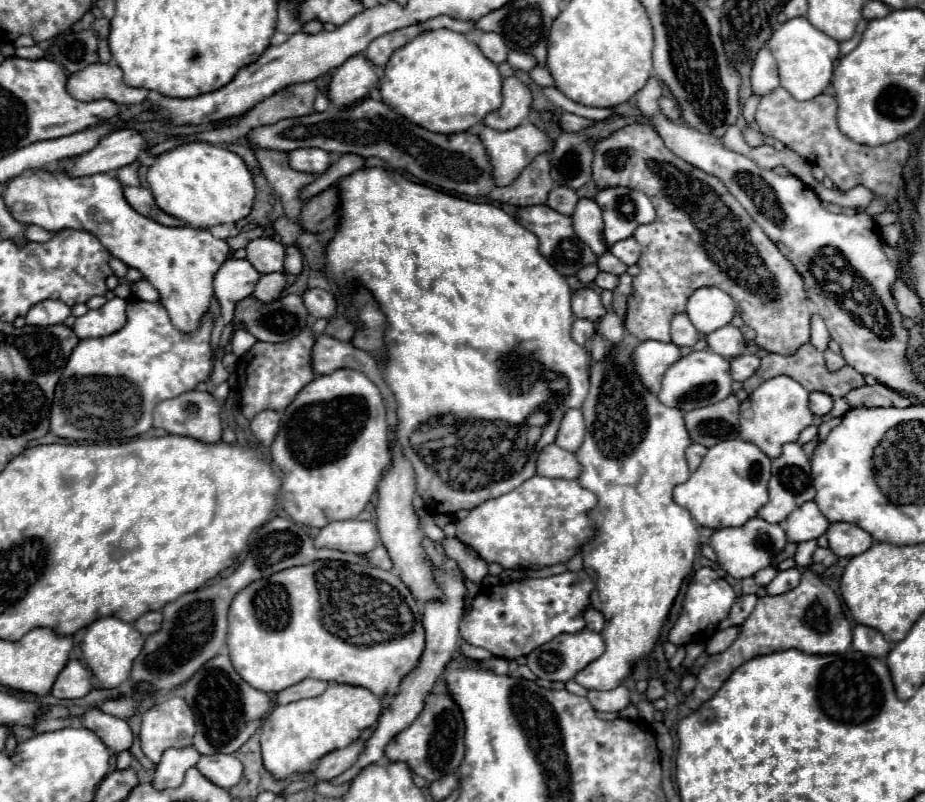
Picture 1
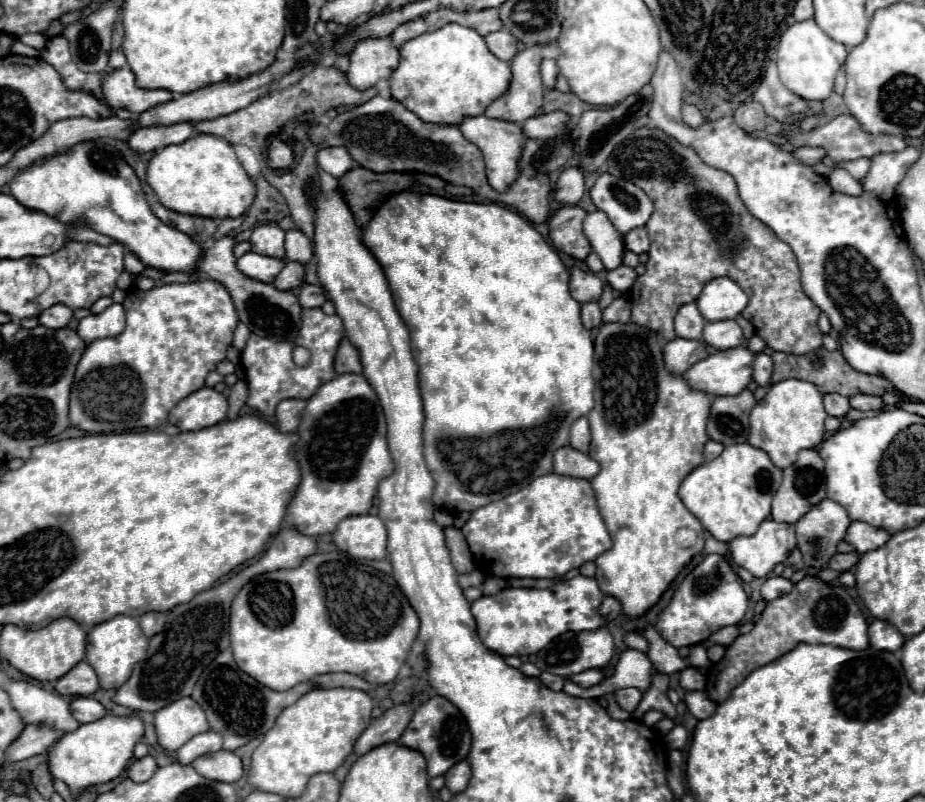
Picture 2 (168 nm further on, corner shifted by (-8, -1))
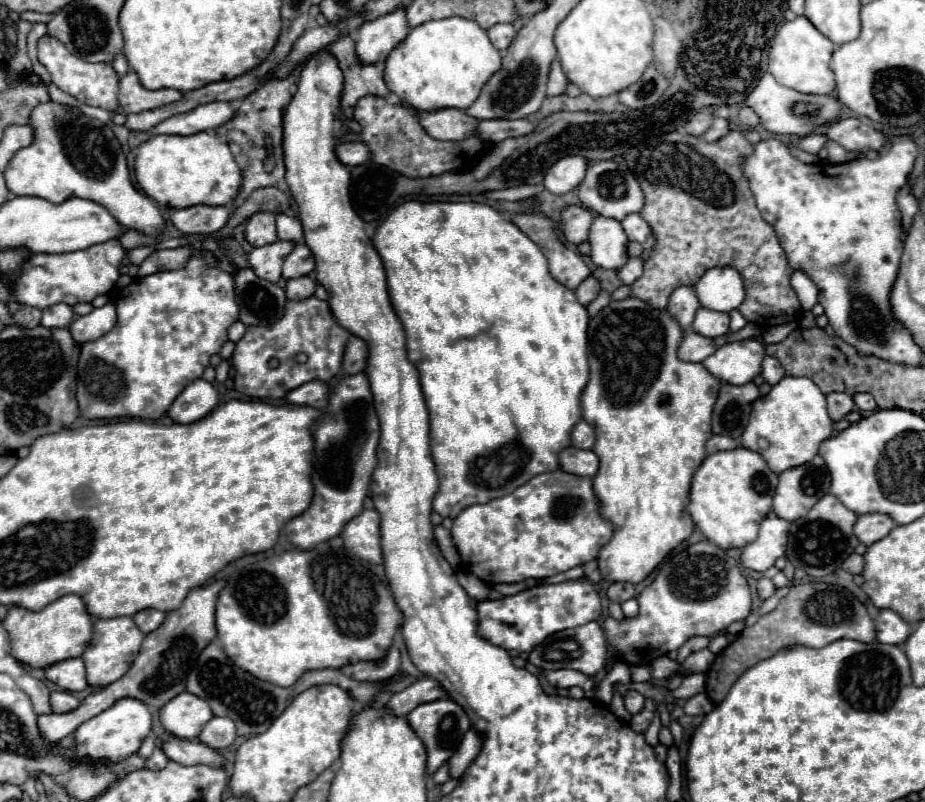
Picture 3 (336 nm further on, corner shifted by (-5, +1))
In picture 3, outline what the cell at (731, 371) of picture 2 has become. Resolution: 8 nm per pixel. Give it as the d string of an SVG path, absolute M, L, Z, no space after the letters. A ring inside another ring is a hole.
M753 338L727 342L711 354L703 366L723 382L745 384L761 374L761 362L765 358L765 346Z

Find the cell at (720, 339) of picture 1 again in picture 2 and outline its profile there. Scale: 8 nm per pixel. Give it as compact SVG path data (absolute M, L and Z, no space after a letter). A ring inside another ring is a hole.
M724 320L724 322L708 322L704 326L704 342L714 346L716 350L730 350L744 346L744 334L736 320Z

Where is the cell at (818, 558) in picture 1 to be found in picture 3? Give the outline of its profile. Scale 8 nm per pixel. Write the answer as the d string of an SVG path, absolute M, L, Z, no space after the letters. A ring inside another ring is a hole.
M851 554L851 556L843 562L841 568L847 570L847 572L851 572L851 574L861 574L861 572L863 572L863 558L861 558L859 554Z

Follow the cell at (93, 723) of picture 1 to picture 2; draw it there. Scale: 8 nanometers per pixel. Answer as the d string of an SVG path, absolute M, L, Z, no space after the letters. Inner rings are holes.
M76 698L70 702L70 708L72 708L72 714L74 718L80 722L80 724L88 724L88 722L96 722L100 718L106 716L106 708L94 700L94 698Z

